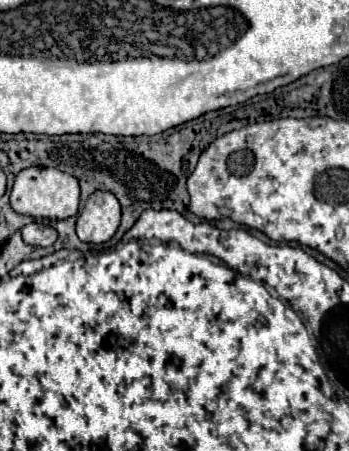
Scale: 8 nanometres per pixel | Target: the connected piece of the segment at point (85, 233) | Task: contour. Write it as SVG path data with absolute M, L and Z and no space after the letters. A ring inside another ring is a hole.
M94 192L76 222L76 234L82 242L108 242L120 226L120 204L112 192Z

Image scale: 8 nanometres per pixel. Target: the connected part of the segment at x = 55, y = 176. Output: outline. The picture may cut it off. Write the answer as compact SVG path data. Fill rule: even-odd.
M30 166L22 170L16 180L10 194L10 204L20 214L30 214L34 218L48 218L48 220L64 220L70 216L76 216L80 202L80 186L78 180L72 174L66 174L58 168L40 168Z

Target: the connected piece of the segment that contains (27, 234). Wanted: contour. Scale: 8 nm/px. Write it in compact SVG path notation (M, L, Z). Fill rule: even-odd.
M32 222L22 228L22 238L26 244L32 244L32 246L52 246L58 238L58 232L48 224Z

